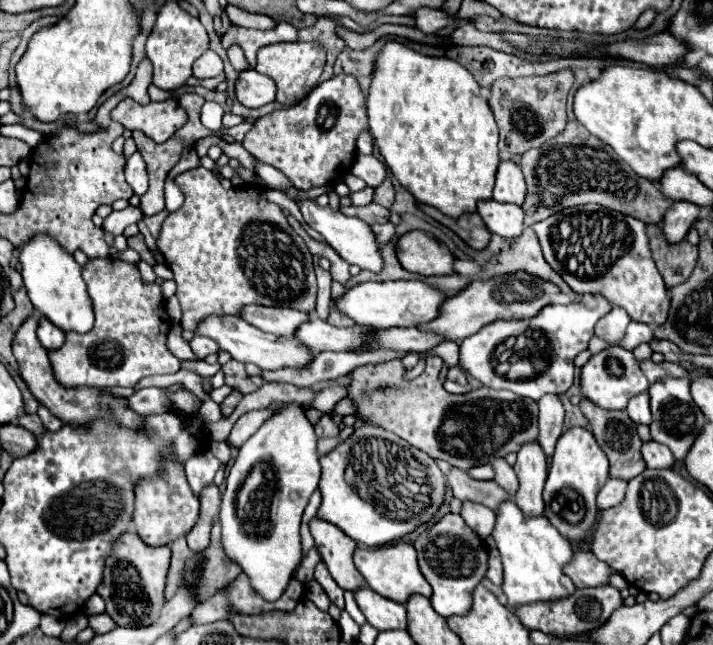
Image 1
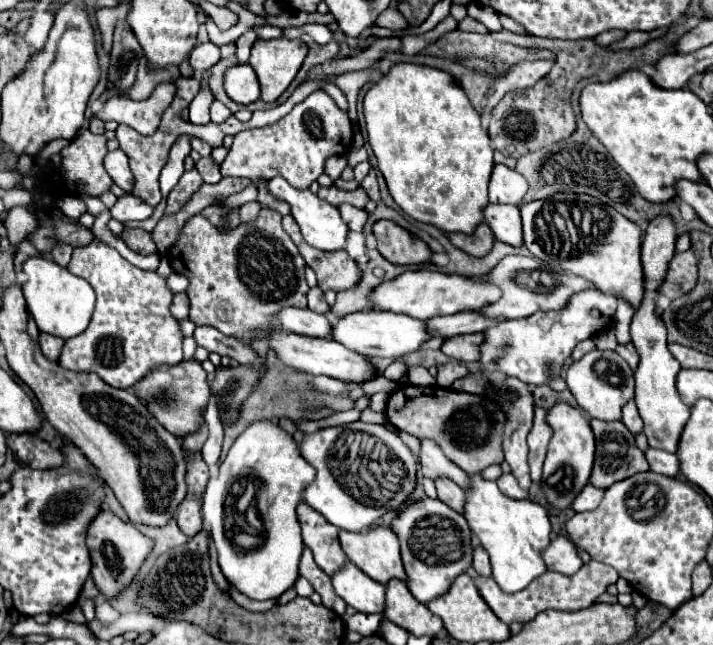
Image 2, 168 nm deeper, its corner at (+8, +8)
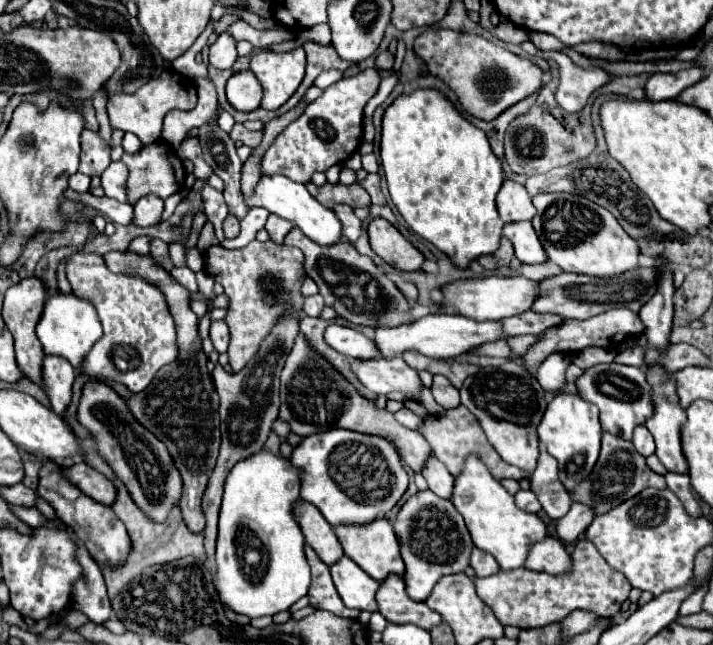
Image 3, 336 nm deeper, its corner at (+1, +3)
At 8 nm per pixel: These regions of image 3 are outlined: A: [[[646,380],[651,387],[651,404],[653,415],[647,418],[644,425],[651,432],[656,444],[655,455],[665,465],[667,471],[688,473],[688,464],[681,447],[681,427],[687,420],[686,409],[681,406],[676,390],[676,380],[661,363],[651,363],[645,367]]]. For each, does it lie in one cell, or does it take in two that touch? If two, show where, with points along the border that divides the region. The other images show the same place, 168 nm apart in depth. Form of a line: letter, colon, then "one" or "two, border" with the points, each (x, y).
A: one

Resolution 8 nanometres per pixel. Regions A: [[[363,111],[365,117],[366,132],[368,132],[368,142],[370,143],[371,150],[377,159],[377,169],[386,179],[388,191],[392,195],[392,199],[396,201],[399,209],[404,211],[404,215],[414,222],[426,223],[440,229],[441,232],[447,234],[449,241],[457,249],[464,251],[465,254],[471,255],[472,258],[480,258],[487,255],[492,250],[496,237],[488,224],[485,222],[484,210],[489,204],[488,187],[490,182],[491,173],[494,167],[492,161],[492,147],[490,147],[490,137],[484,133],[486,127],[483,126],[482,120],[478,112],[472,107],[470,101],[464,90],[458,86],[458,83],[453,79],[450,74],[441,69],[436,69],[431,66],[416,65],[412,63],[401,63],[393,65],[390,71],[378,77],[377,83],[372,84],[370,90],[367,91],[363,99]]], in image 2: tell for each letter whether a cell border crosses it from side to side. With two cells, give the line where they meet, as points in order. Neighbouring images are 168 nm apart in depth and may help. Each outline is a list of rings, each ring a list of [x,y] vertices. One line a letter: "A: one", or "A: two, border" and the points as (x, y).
A: two, border (485, 222), (482, 222), (470, 235), (459, 232), (447, 234)

